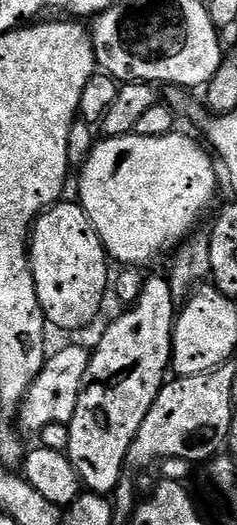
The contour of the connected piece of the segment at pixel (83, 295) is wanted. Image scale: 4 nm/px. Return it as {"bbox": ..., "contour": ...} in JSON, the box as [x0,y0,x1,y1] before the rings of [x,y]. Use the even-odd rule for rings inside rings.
{"bbox":[30,199,112,331],"contour":[[[66,199],[53,205],[34,222],[30,235],[30,266],[36,279],[36,295],[47,321],[69,331],[81,331],[99,311],[112,281],[112,269],[110,273],[111,262],[96,227],[92,227],[92,219],[88,219],[81,204],[71,201]]]}

